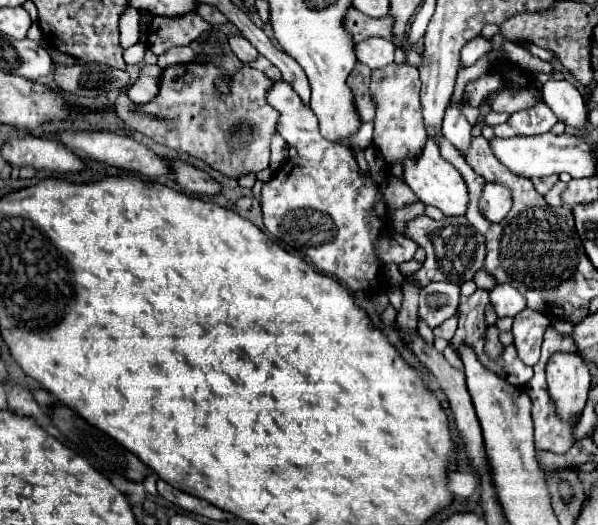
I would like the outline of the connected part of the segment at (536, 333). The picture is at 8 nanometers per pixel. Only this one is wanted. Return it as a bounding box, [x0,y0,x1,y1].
[514,308,550,366]

